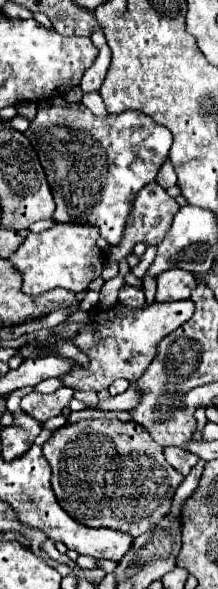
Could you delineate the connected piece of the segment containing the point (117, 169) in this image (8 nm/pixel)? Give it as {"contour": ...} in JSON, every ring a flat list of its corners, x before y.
{"contour":[[70,103,66,109,62,107,40,109,34,121,30,123,26,137,30,139,32,147,38,153,38,159,44,167,48,185,54,195,56,211,52,219,56,223,92,223,100,229,100,235,108,241,108,245,118,245,122,241,134,197,144,185,156,179,172,147,172,133,144,113,126,111,118,115,96,117,82,103]]}

